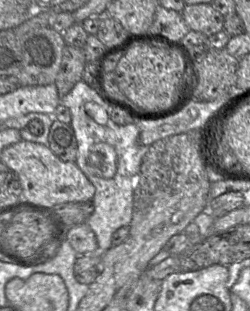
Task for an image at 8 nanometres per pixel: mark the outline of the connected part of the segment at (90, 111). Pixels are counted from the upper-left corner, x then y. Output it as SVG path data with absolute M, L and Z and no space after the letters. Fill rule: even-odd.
M83 80L74 85L71 91L60 100L60 104L67 107L71 112L70 124L74 130L78 147L75 163L95 187L95 194L92 199L94 211L88 217L86 223L96 236L99 252L104 253L112 247L111 238L113 233L121 227L130 225L136 181L142 159L149 146L140 143L140 130L134 120L126 125L114 123L111 119L111 107L103 102L96 90Z

